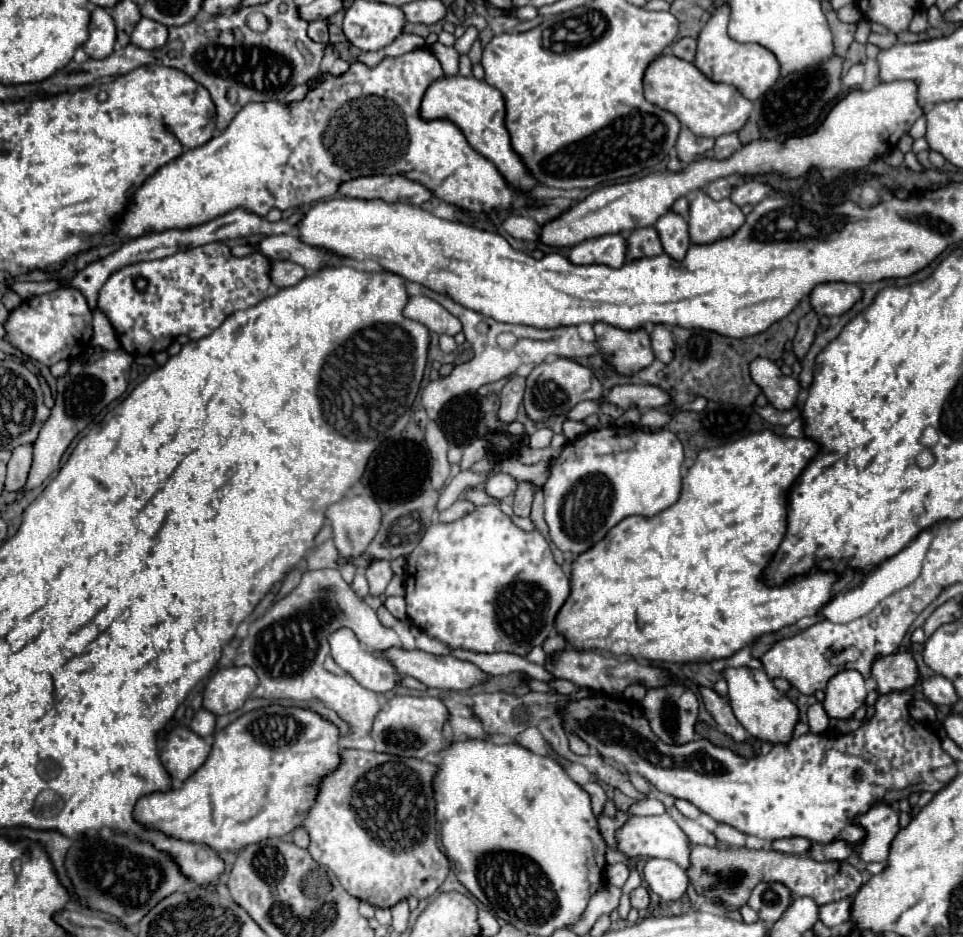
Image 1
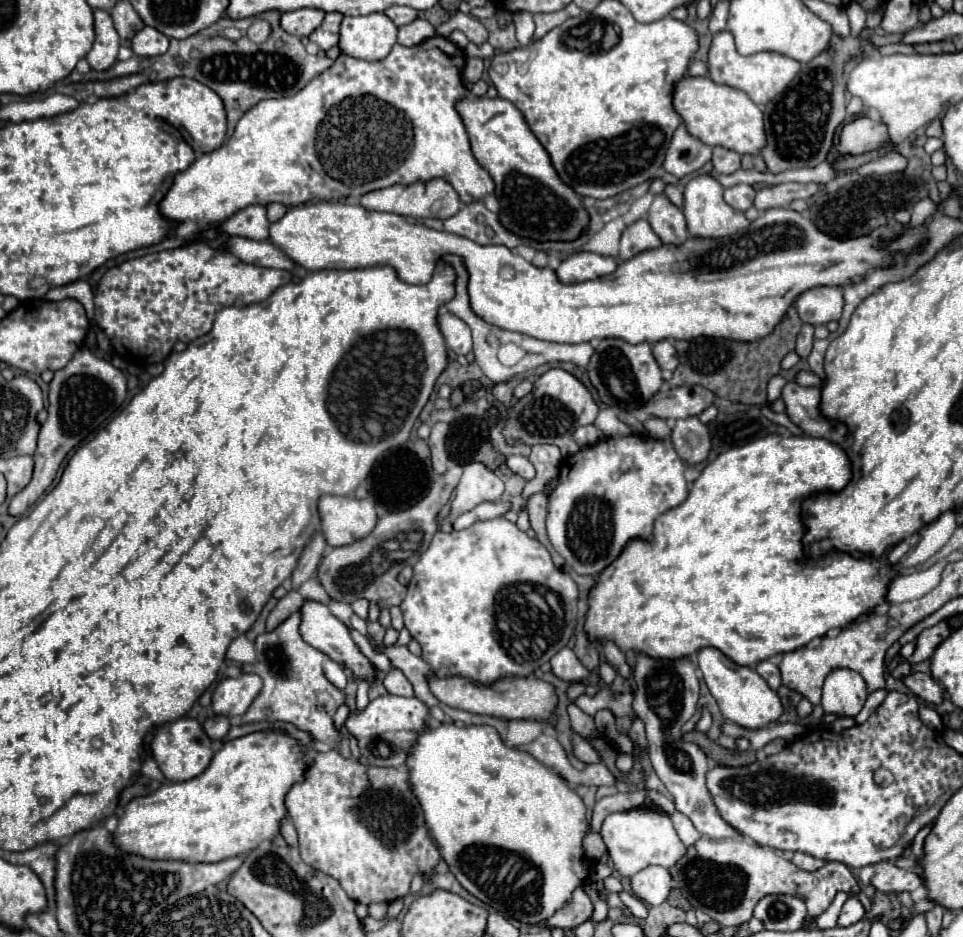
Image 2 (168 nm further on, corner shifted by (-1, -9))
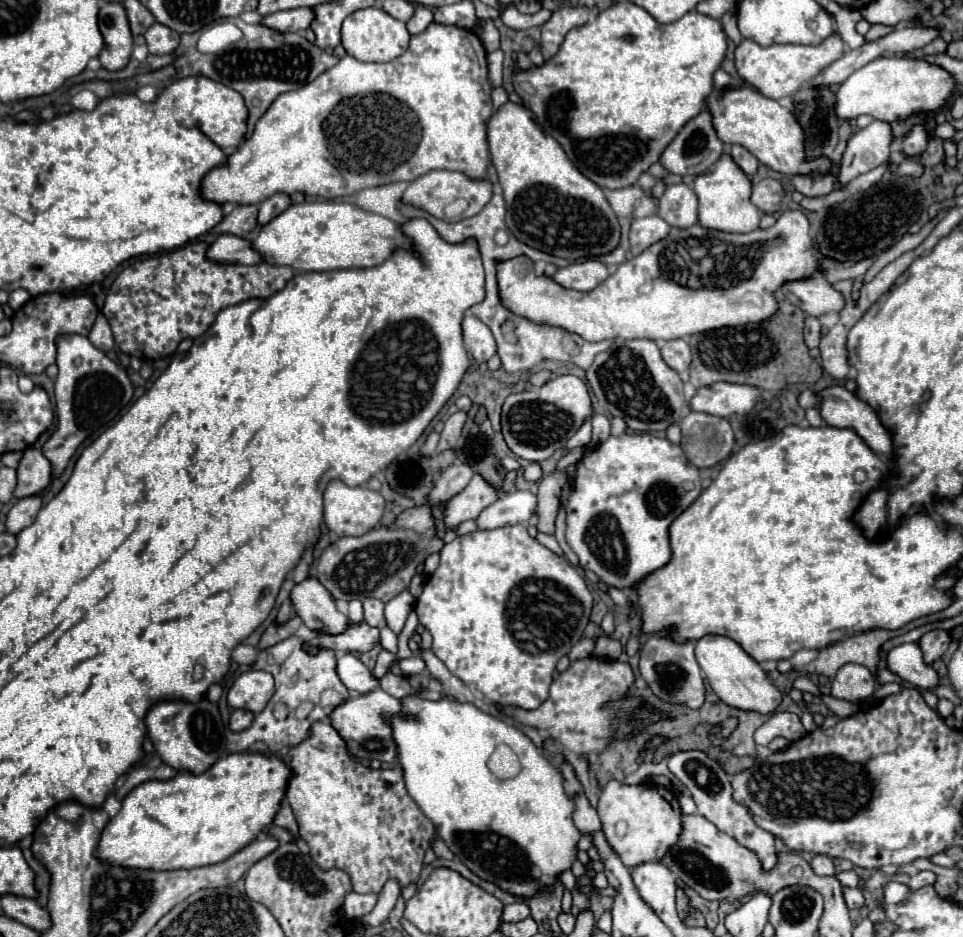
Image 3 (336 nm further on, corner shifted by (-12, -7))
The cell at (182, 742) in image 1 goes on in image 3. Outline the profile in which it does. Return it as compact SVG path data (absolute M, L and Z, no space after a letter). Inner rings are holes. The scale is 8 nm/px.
M209 699L197 703L187 701L159 701L151 705L145 717L147 735L151 737L163 763L175 769L187 769L191 773L203 773L211 767L221 755L225 755L225 725L219 713L219 707ZM203 743L203 749L199 747Z

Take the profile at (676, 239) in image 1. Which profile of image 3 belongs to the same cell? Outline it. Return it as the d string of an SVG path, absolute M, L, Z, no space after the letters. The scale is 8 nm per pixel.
M685 183L667 185L659 199L659 213L671 227L691 227L697 223L697 197Z

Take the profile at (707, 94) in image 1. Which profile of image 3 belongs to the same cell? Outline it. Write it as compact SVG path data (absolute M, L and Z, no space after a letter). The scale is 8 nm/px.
M729 87L727 91L713 91L707 99L707 109L713 115L713 125L719 139L727 145L741 143L753 153L763 165L783 175L827 175L833 167L831 159L823 155L807 161L805 159L805 129L797 123L797 115L781 107L775 99L761 95L751 87Z

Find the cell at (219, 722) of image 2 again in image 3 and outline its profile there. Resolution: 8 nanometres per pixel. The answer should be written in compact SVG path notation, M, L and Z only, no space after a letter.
M237 709L237 711L233 711L231 713L231 719L229 719L229 727L233 729L233 731L243 731L243 729L247 729L249 725L251 725L251 721L253 721L253 713L251 711L245 711L245 709Z

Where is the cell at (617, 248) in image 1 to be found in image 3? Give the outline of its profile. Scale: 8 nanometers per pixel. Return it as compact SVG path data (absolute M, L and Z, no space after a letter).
M585 261L585 263L573 263L569 267L557 269L557 273L553 275L553 281L565 289L593 291L607 277L609 277L609 269L603 263Z

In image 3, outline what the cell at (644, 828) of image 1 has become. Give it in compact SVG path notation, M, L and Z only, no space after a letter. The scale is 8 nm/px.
M613 779L601 791L597 811L609 845L617 851L617 855L629 869L639 863L661 861L669 847L677 843L677 837L681 833L681 809L677 797L663 785L625 785Z

